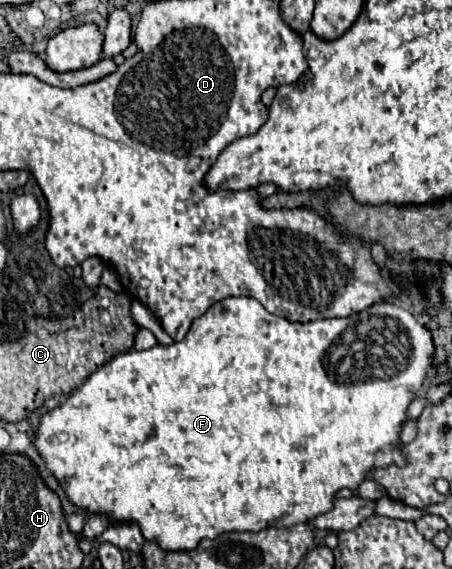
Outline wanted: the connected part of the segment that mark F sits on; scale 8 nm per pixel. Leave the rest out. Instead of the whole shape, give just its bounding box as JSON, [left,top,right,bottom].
[35,296,435,550]

